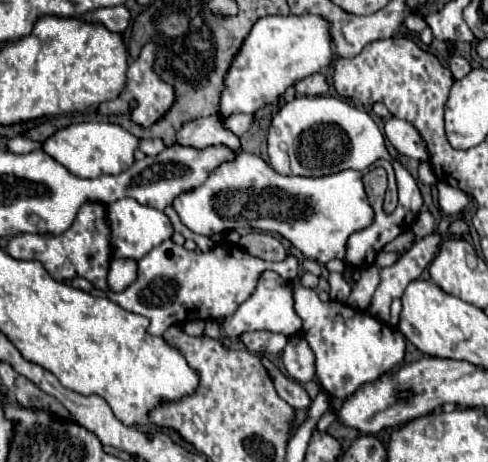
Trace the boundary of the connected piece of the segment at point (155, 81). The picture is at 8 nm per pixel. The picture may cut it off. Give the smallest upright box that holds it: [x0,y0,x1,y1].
[99,44,173,126]

